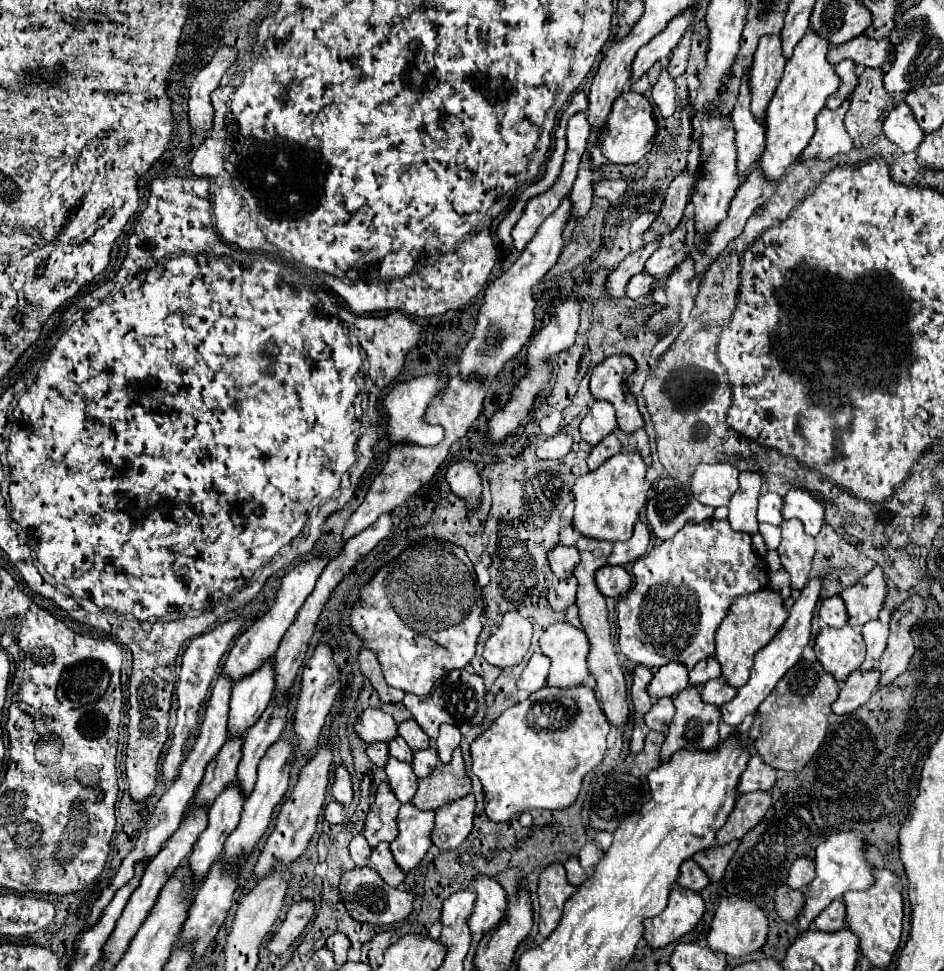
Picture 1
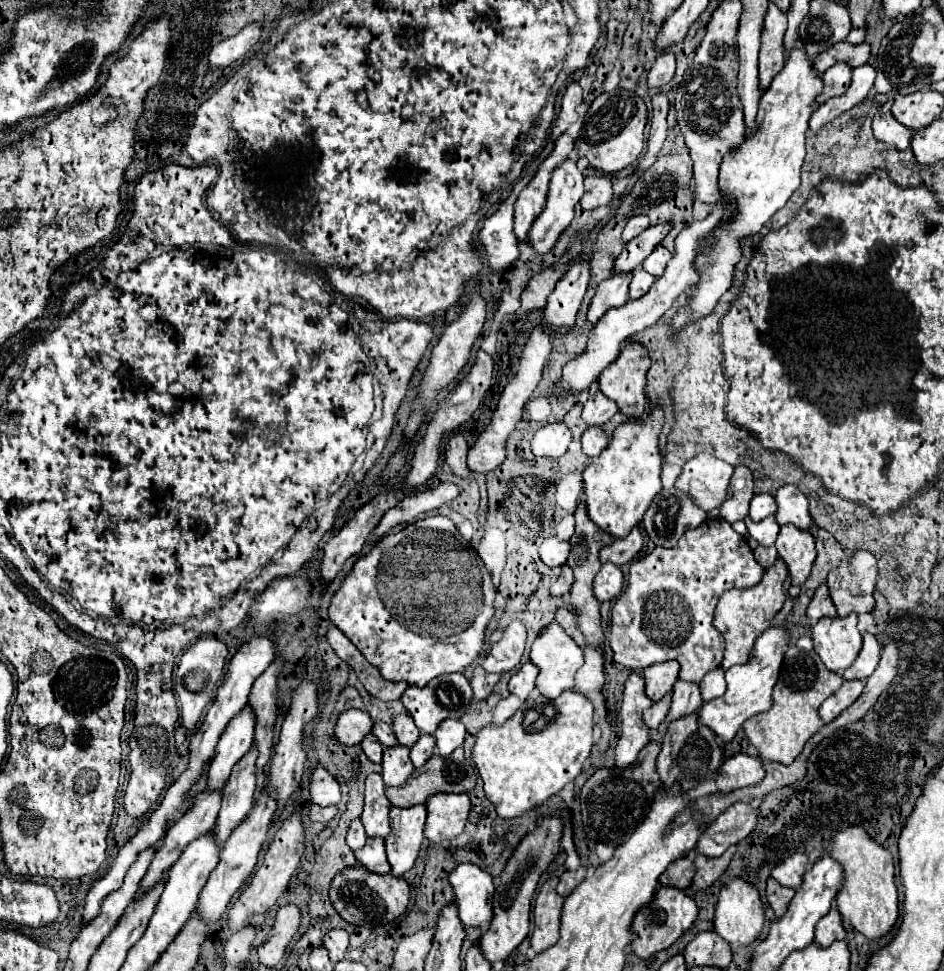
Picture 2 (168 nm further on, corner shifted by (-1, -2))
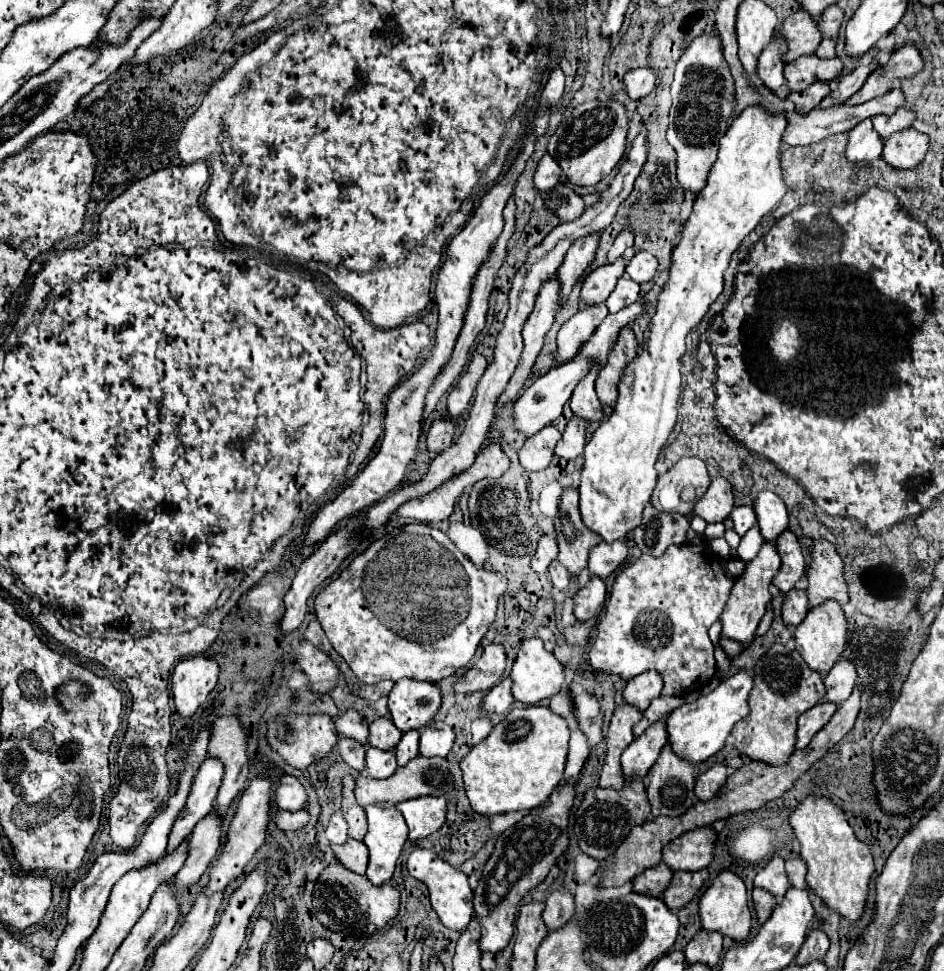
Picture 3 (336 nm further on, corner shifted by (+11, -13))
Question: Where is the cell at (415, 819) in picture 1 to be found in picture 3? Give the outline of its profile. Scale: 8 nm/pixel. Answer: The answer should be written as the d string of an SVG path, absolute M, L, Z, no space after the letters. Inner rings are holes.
M370 805L364 811L368 817L368 833L364 843L370 851L366 877L374 885L382 885L394 875L396 861L404 849L404 843L408 841L408 827L396 807Z

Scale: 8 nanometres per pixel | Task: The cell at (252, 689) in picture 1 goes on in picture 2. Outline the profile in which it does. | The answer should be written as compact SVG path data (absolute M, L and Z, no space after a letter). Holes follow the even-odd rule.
M244 706L244 712L240 712L230 724L228 730L222 734L216 756L208 768L208 784L206 792L222 790L224 784L230 778L232 766L248 754L254 740L254 716L250 712L250 706Z

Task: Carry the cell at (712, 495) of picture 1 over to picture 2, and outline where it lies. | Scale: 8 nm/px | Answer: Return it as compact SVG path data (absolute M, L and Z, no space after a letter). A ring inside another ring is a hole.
M700 452L684 464L682 474L676 478L674 486L690 494L692 502L698 508L710 512L714 508L720 508L720 502L724 502L732 470L734 466L728 462L708 452Z

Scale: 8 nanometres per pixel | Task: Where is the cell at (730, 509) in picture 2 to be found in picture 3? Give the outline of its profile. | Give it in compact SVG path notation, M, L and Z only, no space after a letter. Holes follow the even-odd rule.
M724 477L712 479L706 495L696 501L694 515L702 517L706 523L722 523L726 517L730 517L730 511L734 509L734 495L732 485Z

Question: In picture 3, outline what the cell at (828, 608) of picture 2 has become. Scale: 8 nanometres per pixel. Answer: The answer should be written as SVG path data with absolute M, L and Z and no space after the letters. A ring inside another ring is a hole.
M792 589L786 593L786 599L782 603L782 619L786 625L798 625L808 615L808 609L810 609L810 605L808 605L806 591Z

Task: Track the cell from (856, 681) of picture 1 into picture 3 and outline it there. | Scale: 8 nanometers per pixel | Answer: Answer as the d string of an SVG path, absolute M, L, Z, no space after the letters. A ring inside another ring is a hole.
M822 701L818 705L814 705L812 709L808 709L806 713L802 713L798 717L798 743L796 749L802 749L810 743L810 739L830 721L830 717L836 713L836 705Z

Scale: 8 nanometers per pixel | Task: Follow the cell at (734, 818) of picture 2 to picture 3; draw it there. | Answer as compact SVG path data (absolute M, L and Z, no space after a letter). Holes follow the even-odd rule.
M700 827L694 831L676 837L662 849L662 861L672 871L698 871L712 863L714 859L714 843L716 843L714 827Z

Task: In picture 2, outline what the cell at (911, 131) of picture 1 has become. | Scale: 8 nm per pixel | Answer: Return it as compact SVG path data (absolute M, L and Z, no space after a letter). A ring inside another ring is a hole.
M888 100L876 112L876 116L872 120L874 138L880 140L880 142L886 142L886 144L890 144L898 150L906 150L908 142L912 138L912 130L908 130L906 126L900 126L900 122L896 122L896 118L892 118L890 106L892 106L892 100Z

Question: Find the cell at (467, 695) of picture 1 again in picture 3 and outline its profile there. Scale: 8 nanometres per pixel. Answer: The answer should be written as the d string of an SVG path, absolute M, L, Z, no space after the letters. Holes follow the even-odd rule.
M400 679L388 695L392 721L402 733L428 725L438 713L440 705L442 695L436 683L416 683L412 679Z

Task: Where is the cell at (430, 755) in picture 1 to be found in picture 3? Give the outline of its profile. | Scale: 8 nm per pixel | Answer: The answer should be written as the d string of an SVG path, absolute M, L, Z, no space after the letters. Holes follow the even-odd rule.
M408 731L402 735L400 743L396 745L396 757L398 757L398 765L406 765L410 759L418 757L418 737L420 733L418 731Z

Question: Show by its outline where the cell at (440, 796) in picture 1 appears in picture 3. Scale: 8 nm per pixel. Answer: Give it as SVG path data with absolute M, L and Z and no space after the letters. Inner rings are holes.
M418 755L416 759L408 761L408 765L398 767L398 771L394 773L394 777L388 779L370 779L370 777L356 777L356 801L362 807L368 805L398 805L402 801L408 799L416 799L416 797L426 797L426 795L448 795L450 791L454 791L454 779L452 773L448 769L448 761L444 757L422 757Z

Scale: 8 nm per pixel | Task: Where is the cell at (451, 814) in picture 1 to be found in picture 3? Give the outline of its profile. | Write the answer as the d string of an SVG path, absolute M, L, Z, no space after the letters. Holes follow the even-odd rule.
M418 797L396 805L410 829L410 841L426 839L446 823L448 803L444 797Z

